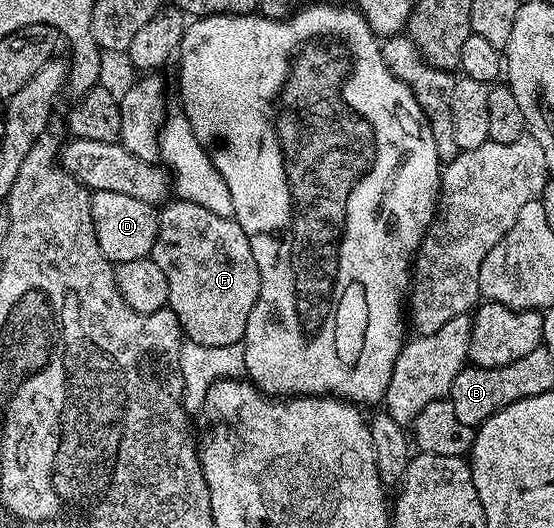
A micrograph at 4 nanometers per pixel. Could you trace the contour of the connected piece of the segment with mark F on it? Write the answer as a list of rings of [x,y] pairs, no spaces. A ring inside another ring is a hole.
[[[168,200],[159,214],[159,230],[149,257],[165,271],[169,283],[167,304],[177,315],[186,340],[205,347],[225,347],[242,342],[249,311],[253,311],[261,291],[261,279],[253,251],[249,251],[249,239],[245,239],[245,231],[241,231],[234,217],[213,215],[213,211],[205,211],[205,207],[197,207],[197,203]]]

